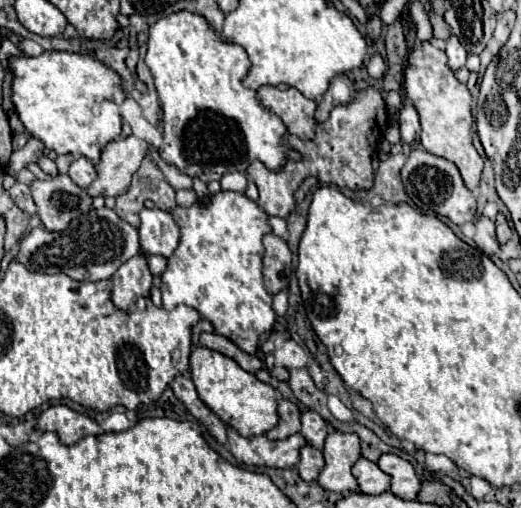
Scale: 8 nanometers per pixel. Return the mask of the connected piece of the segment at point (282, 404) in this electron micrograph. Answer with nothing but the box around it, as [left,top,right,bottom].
[265,397,301,439]

